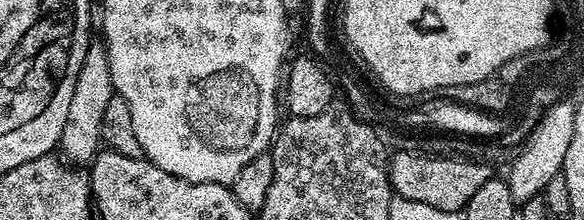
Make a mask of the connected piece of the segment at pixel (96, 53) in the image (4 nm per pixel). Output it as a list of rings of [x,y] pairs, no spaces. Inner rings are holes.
[[[92,41],[87,47],[85,61],[81,61],[81,73],[77,73],[77,89],[73,89],[73,102],[69,104],[69,117],[65,117],[65,129],[59,138],[58,150],[64,160],[75,165],[87,165],[101,150],[101,117],[109,106],[109,101],[116,95],[113,85],[113,73],[109,73],[107,48],[102,42]]]

